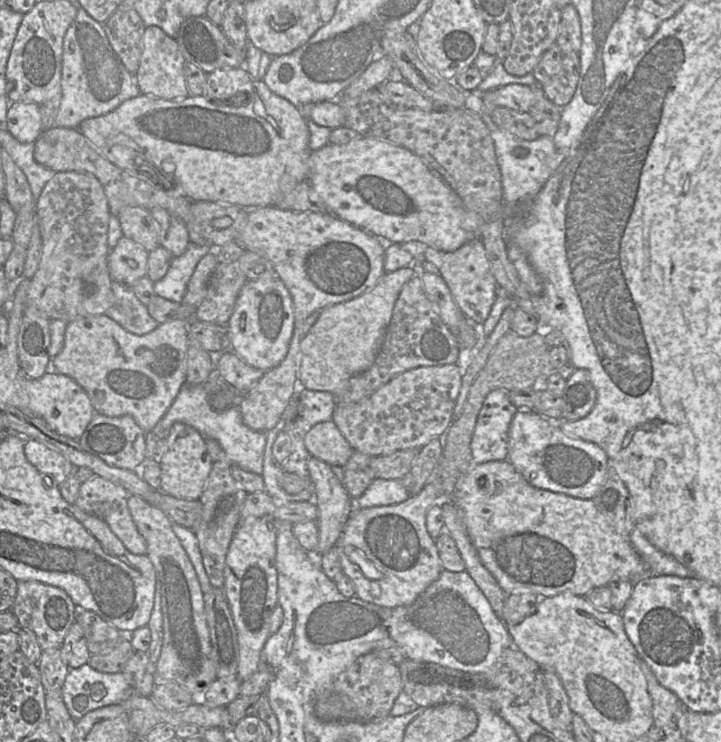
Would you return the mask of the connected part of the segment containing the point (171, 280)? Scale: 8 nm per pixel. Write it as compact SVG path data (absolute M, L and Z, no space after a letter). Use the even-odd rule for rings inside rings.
M189 243L186 251L172 259L163 278L154 282L156 295L167 300L181 303L191 276L203 256L210 252L210 245Z

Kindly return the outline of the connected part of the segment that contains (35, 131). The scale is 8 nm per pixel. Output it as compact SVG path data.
M13 102L7 111L5 129L21 143L35 143L42 134L39 105Z

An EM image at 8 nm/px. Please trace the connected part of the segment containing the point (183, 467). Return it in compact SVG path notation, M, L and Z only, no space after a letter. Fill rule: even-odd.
M181 422L171 426L166 438L167 450L160 461L160 490L179 499L198 500L211 471L206 439L198 430Z

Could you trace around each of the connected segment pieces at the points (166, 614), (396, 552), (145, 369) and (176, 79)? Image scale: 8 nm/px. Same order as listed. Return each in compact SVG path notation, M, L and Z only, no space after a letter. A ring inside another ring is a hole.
M132 494L128 497L127 506L139 533L146 541L146 554L161 582L163 644L156 663L155 685L157 682L176 682L195 696L196 703L204 703L202 694L217 679L217 670L212 660L203 592L196 571L173 532L171 518L164 511Z
M435 468L420 493L411 495L408 500L396 505L354 509L335 547L343 573L353 582L355 596L368 603L395 608L411 604L439 577L443 570L439 552L435 539L426 528L427 511L437 502L442 502L442 483L436 477ZM353 549L371 560L383 578L371 579L365 576L350 559Z
M105 314L79 317L67 322L63 347L52 362L56 371L72 378L84 389L95 413L110 417L130 415L147 433L158 424L186 382L190 323L191 321L172 319L159 324L145 335L136 335L126 331Z
M157 26L146 27L142 39L139 68L135 74L140 94L152 95L166 100L179 100L189 96L184 74L185 63L186 60L175 38L168 36Z

